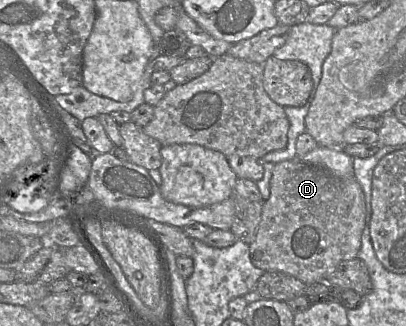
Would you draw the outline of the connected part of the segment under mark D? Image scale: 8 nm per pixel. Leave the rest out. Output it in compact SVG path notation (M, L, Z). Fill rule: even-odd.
M292 159L276 163L270 180L270 197L262 204L261 221L256 231L254 241L249 245L250 259L252 264L267 272L278 271L291 275L305 285L323 282L326 275L331 272L341 261L347 261L358 257L361 247L361 236L365 227L366 202L363 189L355 176L342 178L337 177L324 169L305 163L302 160Z

